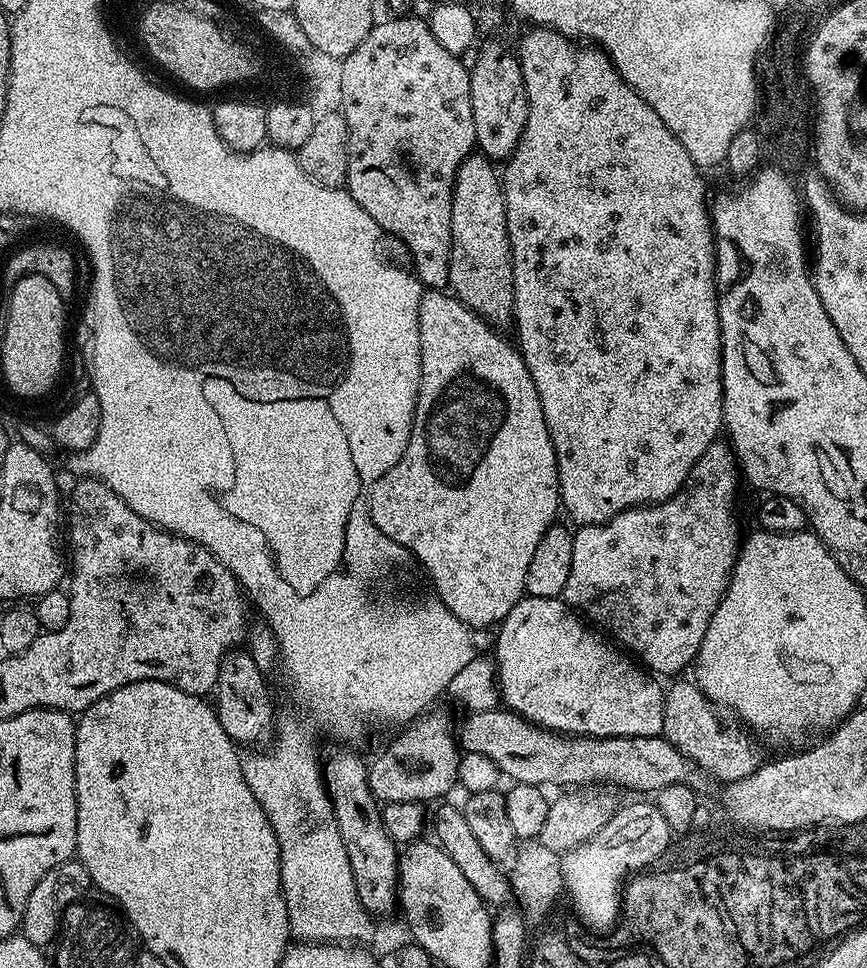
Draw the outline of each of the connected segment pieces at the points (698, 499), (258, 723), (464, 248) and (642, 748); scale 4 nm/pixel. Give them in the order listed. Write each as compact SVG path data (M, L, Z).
M723 443L708 447L706 454L694 462L684 485L668 500L628 508L607 524L585 524L572 532L570 578L566 578L564 603L593 625L601 624L621 649L632 651L631 655L652 674L661 672L675 677L680 674L675 672L695 661L740 553L742 535L736 525L736 487L742 484L742 476L731 447Z
M246 650L228 652L218 666L218 678L214 689L216 717L222 722L222 730L226 730L232 743L237 746L245 744L248 750L263 745L260 743L268 735L273 735L278 724L276 712L272 709L272 696L268 693L268 684L264 680L267 680L265 672L258 668Z
M483 154L467 156L456 175L452 191L452 249L448 288L471 312L493 326L511 325L514 320L512 303L512 247L506 230L504 185L497 165Z
M499 707L488 712L474 712L469 720L458 728L458 744L464 752L486 754L494 766L498 766L501 777L517 784L564 784L560 786L615 786L617 789L629 788L632 792L649 792L655 794L666 786L685 784L698 794L704 794L710 785L710 778L695 764L690 763L680 751L659 736L570 736L559 732L549 732L537 724L524 720L516 712L501 710Z

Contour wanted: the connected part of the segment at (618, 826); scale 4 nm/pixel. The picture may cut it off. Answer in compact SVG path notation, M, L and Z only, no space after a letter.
M655 803L628 804L617 807L616 811L598 830L592 840L587 840L582 846L563 853L563 863L566 866L566 876L569 887L572 888L572 898L576 901L580 915L594 928L604 929L612 924L614 906L616 905L617 880L627 867L635 867L651 860L660 848L669 847L674 839L674 833L656 809Z

